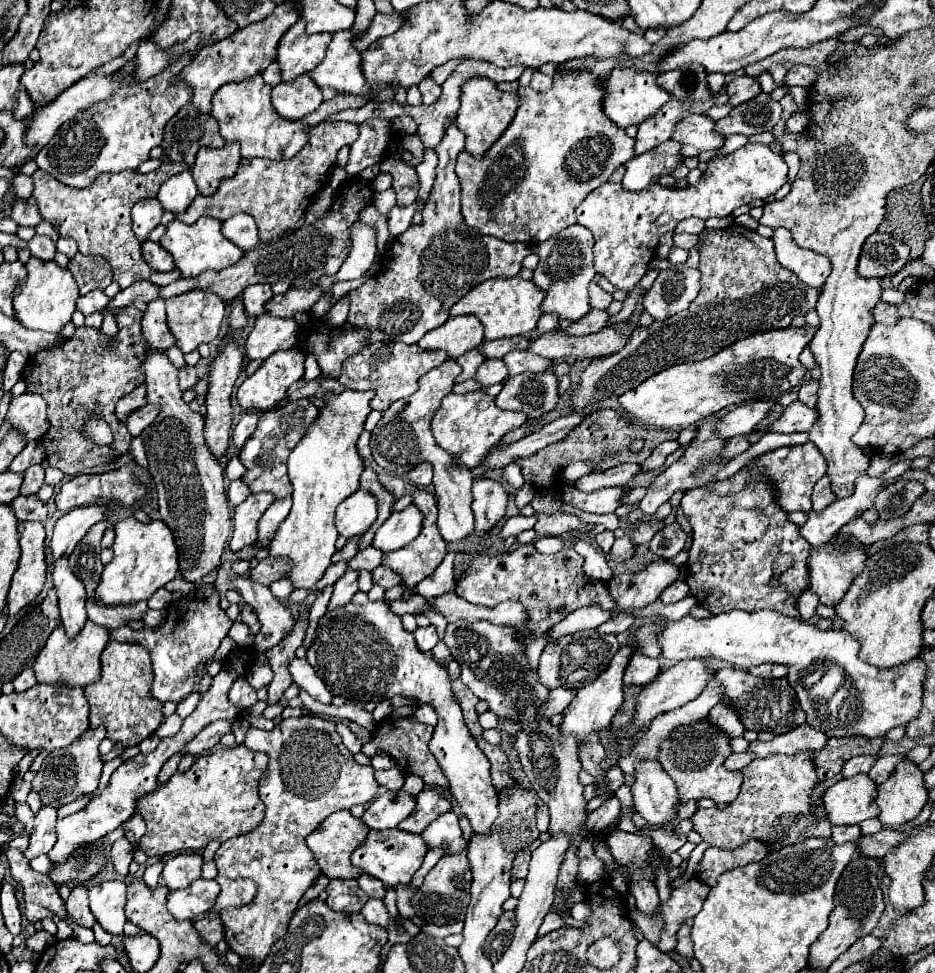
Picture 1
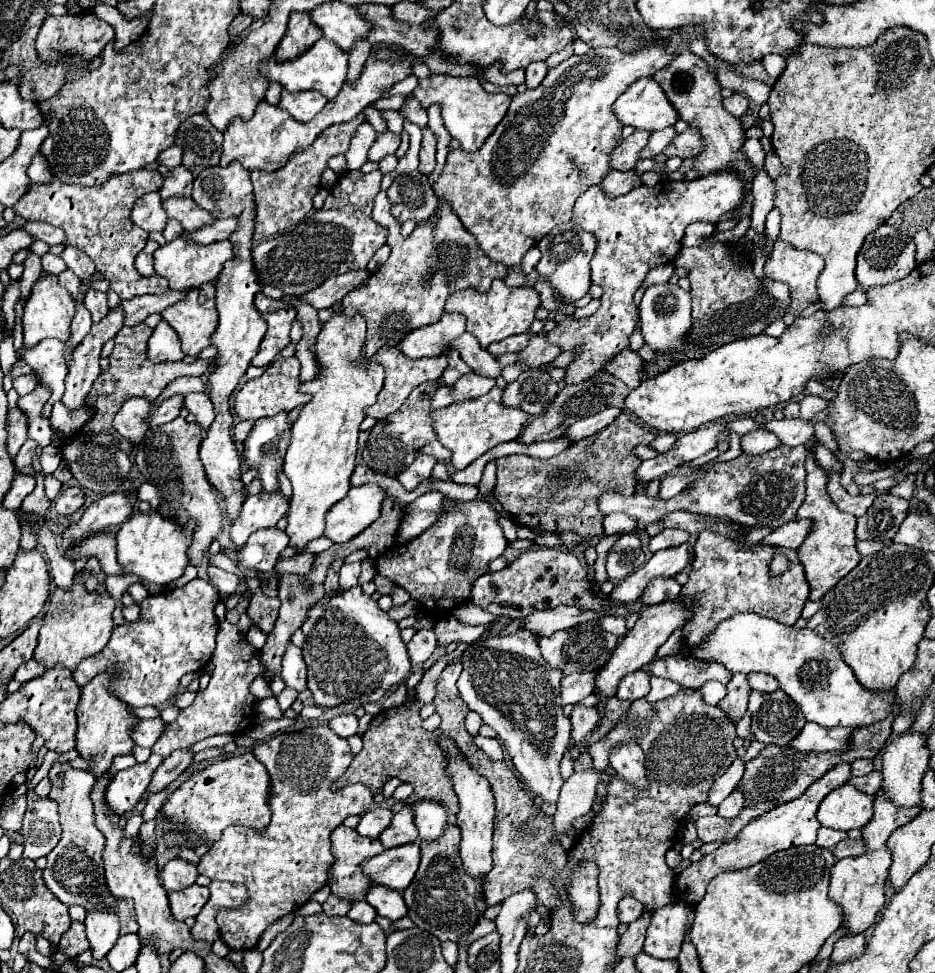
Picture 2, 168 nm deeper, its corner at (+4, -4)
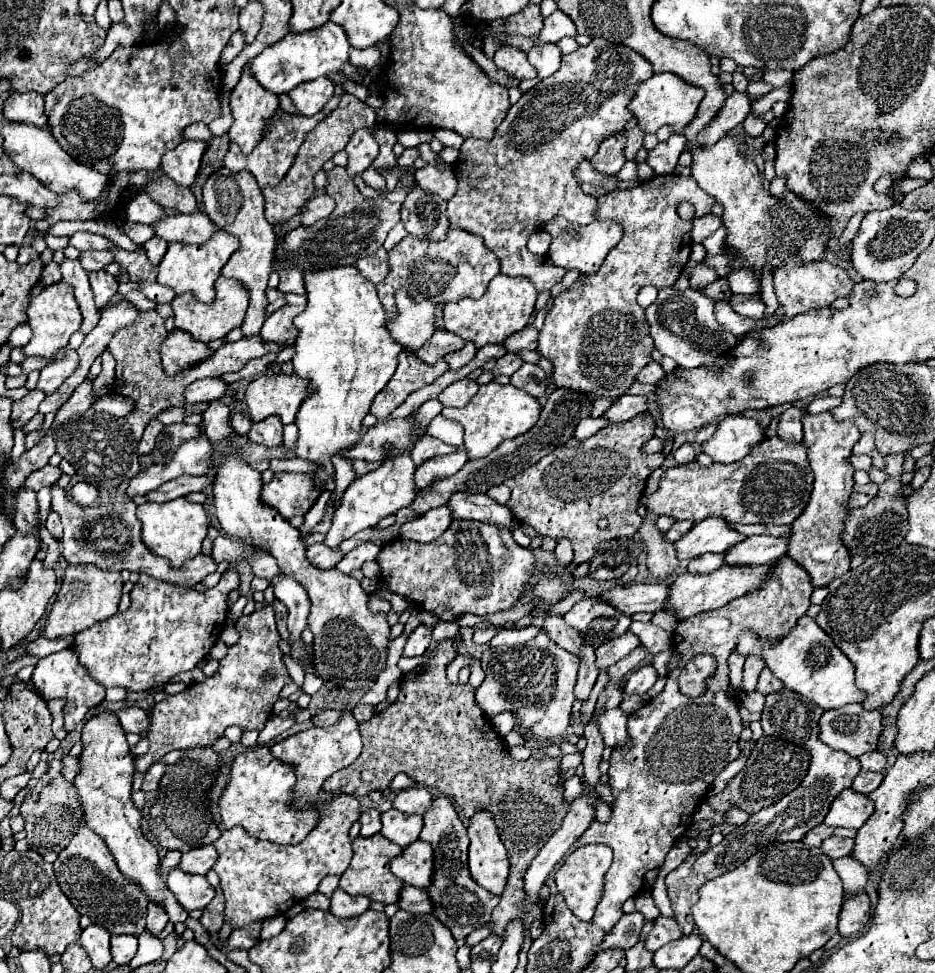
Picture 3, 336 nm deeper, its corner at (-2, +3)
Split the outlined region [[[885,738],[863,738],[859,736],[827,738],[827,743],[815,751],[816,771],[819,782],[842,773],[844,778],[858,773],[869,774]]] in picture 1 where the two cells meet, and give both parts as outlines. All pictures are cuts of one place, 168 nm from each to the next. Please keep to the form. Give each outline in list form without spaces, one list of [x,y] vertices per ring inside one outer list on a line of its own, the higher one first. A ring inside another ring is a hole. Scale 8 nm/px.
[[[859,736],[827,738],[827,743],[815,751],[816,771],[819,782],[834,778],[841,773],[843,763],[857,755],[878,756],[885,738],[863,738]]]
[[[857,755],[857,757],[850,758],[846,763],[843,763],[841,773],[844,778],[853,777],[858,773],[869,774],[872,764],[875,763],[877,756]]]

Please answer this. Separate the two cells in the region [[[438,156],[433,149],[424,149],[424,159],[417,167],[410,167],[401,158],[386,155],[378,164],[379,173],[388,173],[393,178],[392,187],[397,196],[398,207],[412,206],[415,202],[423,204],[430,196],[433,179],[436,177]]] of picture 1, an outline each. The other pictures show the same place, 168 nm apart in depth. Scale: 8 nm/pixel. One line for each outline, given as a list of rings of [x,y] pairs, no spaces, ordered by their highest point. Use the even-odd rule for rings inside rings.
[[[424,149],[424,159],[422,163],[415,167],[419,178],[419,191],[417,193],[416,202],[423,204],[430,196],[433,187],[433,179],[436,177],[436,165],[438,156],[433,149]]]
[[[386,155],[378,164],[379,173],[388,173],[393,178],[392,187],[397,196],[398,207],[412,206],[416,202],[419,191],[419,178],[414,167],[410,167],[401,158]]]

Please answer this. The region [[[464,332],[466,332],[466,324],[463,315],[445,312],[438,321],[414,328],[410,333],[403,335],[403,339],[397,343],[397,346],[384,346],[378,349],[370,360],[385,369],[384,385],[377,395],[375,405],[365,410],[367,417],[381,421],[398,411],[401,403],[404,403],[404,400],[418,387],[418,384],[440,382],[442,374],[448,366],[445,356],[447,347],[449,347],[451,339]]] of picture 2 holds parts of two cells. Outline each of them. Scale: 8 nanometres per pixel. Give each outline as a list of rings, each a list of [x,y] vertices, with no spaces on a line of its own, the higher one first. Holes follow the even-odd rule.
[[[455,312],[442,313],[432,324],[414,328],[403,335],[397,349],[410,359],[425,359],[445,354],[451,339],[466,332],[465,318]]]
[[[384,346],[378,349],[376,354],[370,358],[371,362],[380,364],[385,369],[384,385],[377,395],[375,405],[365,410],[367,417],[381,421],[388,415],[398,411],[401,403],[418,387],[418,384],[426,382],[440,382],[446,366],[448,366],[445,354],[425,359],[410,359],[403,355],[397,346]]]

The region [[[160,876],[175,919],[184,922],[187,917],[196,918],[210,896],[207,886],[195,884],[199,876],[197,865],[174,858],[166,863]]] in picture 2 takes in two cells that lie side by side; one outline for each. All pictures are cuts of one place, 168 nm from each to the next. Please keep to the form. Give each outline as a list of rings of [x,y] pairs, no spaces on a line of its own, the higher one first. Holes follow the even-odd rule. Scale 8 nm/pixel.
[[[174,858],[166,863],[160,876],[162,885],[164,885],[167,892],[170,892],[180,891],[180,889],[195,885],[199,874],[197,865],[193,865],[193,863],[189,863],[184,859]]]
[[[198,884],[180,889],[180,891],[170,891],[167,894],[170,910],[175,919],[183,922],[187,917],[196,918],[210,896],[208,887]]]

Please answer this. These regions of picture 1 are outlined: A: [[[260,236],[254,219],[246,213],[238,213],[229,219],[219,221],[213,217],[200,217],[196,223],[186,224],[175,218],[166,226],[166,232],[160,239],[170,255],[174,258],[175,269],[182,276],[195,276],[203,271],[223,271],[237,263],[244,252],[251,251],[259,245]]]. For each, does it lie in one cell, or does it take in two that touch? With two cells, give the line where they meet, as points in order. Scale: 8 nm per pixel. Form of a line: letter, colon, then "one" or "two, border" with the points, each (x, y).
A: two, border (223, 222), (221, 225), (222, 233), (245, 251)

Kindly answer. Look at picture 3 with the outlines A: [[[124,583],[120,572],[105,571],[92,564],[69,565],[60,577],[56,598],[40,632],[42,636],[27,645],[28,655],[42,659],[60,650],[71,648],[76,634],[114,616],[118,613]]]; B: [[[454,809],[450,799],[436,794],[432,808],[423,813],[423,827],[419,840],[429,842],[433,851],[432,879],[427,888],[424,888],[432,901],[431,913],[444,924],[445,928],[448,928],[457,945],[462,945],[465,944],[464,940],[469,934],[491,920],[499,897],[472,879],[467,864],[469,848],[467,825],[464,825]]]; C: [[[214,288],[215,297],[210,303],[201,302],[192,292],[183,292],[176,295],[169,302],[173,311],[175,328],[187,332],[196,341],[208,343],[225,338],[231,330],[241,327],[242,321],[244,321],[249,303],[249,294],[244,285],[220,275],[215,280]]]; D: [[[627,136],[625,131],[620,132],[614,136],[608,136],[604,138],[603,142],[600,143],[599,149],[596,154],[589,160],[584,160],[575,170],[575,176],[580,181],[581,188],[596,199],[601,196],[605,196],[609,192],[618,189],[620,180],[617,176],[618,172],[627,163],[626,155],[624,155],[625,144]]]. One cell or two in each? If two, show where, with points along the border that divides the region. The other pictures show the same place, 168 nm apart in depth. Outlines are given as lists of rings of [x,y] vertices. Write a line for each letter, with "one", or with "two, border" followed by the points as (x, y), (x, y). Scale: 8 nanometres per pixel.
A: two, border (42, 636), (50, 639), (64, 636), (72, 637)
B: one
C: one
D: two, border (589, 161), (597, 170), (604, 174), (616, 175)

